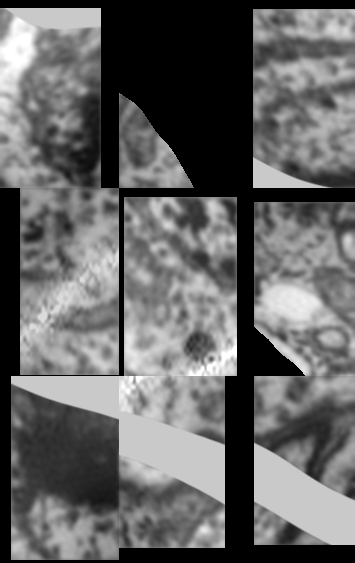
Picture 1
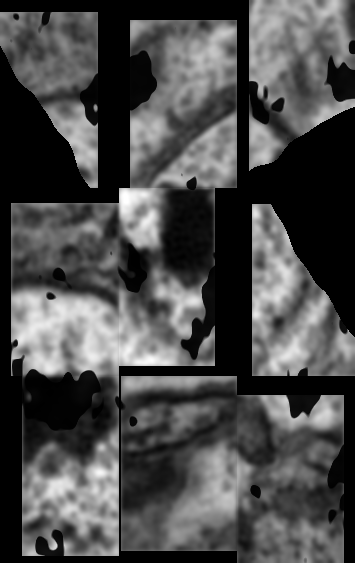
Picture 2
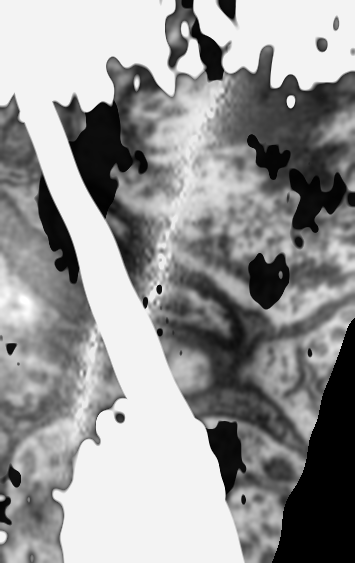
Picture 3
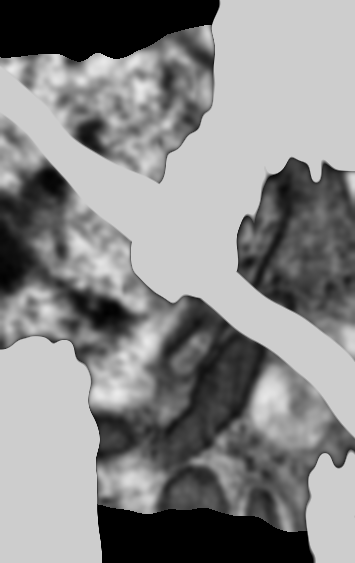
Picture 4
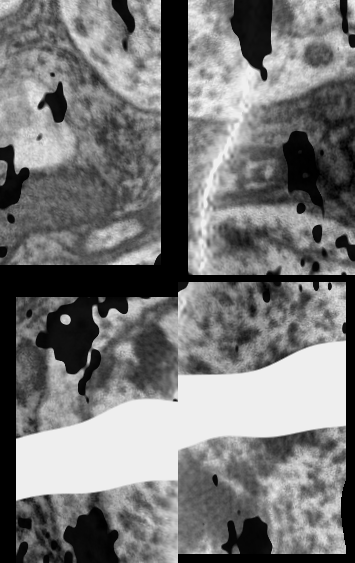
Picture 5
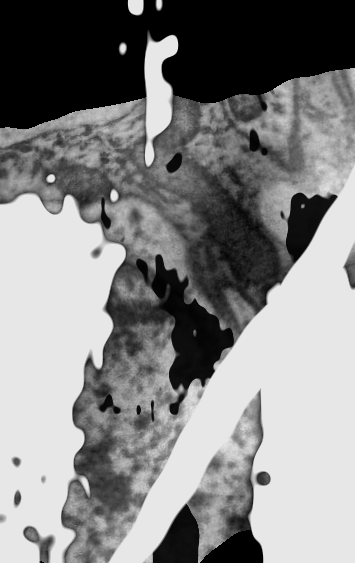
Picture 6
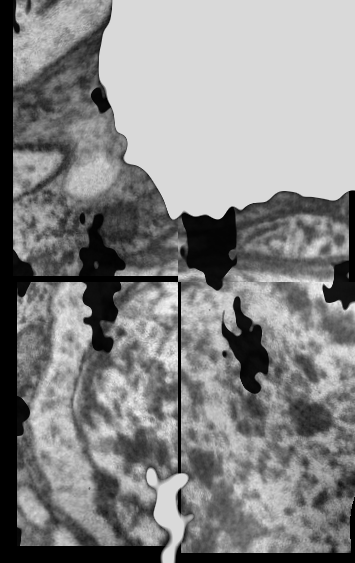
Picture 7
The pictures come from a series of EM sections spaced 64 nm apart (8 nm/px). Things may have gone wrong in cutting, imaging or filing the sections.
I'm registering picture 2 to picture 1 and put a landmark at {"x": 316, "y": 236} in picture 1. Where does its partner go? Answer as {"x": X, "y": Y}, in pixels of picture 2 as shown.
{"x": 302, "y": 485}

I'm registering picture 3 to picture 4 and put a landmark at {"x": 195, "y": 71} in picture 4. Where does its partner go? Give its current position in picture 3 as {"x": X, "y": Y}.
{"x": 323, "y": 304}

